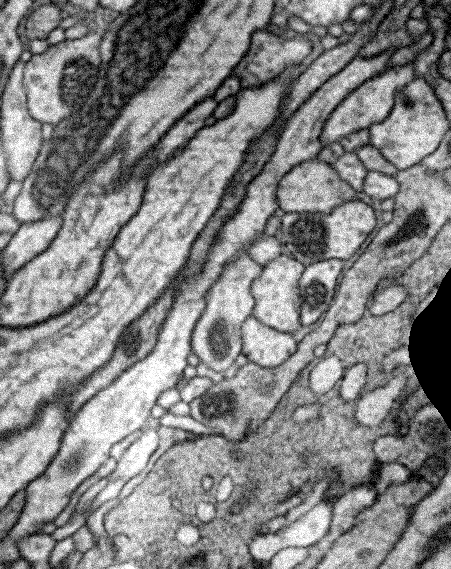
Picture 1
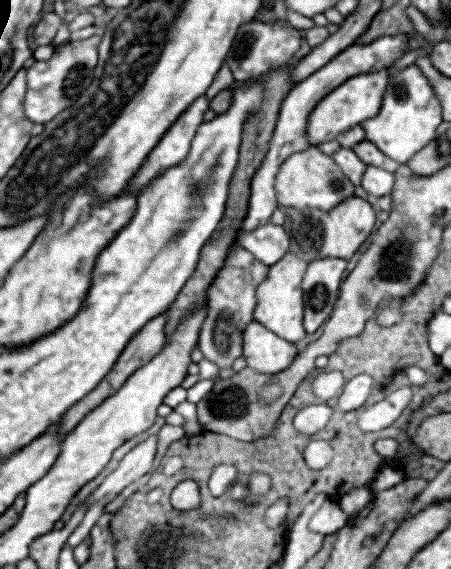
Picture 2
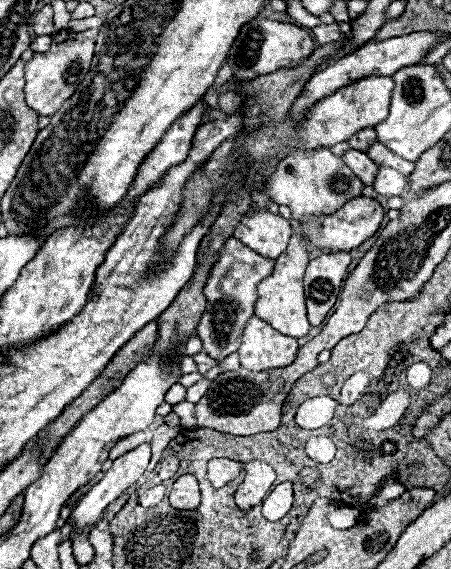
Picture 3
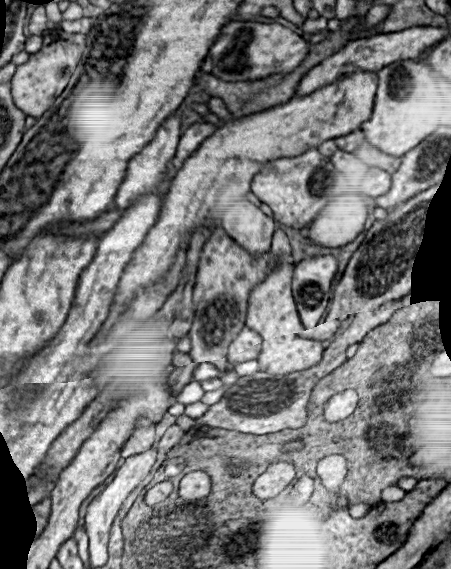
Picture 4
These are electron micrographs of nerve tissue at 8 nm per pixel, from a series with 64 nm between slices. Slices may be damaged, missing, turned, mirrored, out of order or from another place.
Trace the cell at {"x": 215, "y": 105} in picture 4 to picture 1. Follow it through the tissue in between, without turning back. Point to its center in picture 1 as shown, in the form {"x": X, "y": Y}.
{"x": 225, "y": 108}

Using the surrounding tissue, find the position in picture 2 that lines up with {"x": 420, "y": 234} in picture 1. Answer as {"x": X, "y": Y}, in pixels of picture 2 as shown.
{"x": 416, "y": 236}

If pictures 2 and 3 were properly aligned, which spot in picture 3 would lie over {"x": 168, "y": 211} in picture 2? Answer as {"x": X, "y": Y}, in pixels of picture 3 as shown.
{"x": 169, "y": 207}

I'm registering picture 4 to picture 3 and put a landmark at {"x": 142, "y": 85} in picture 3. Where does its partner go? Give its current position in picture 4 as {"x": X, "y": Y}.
{"x": 124, "y": 88}

